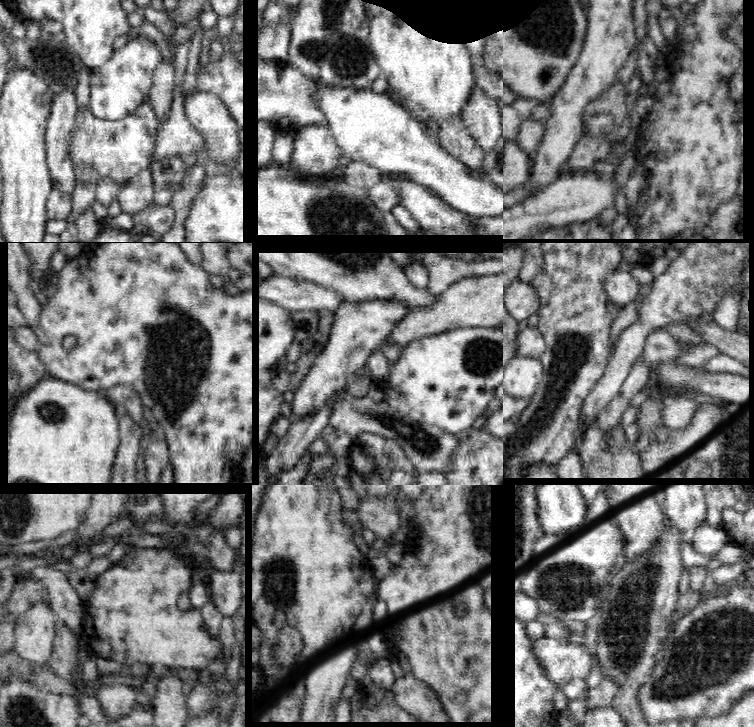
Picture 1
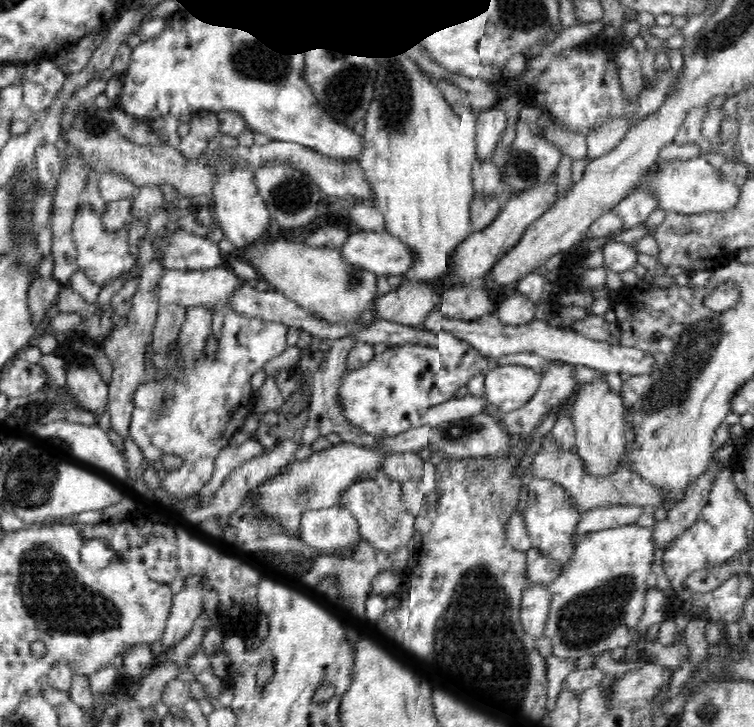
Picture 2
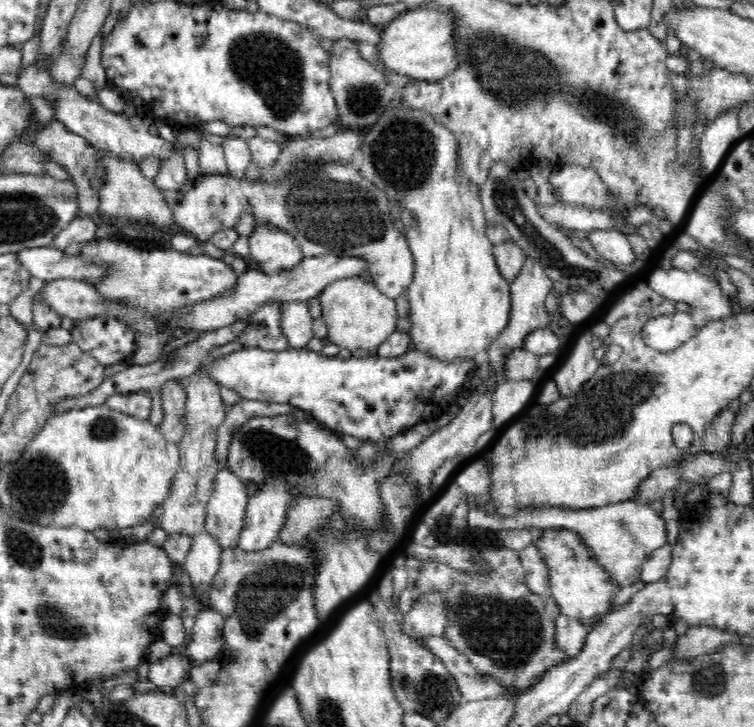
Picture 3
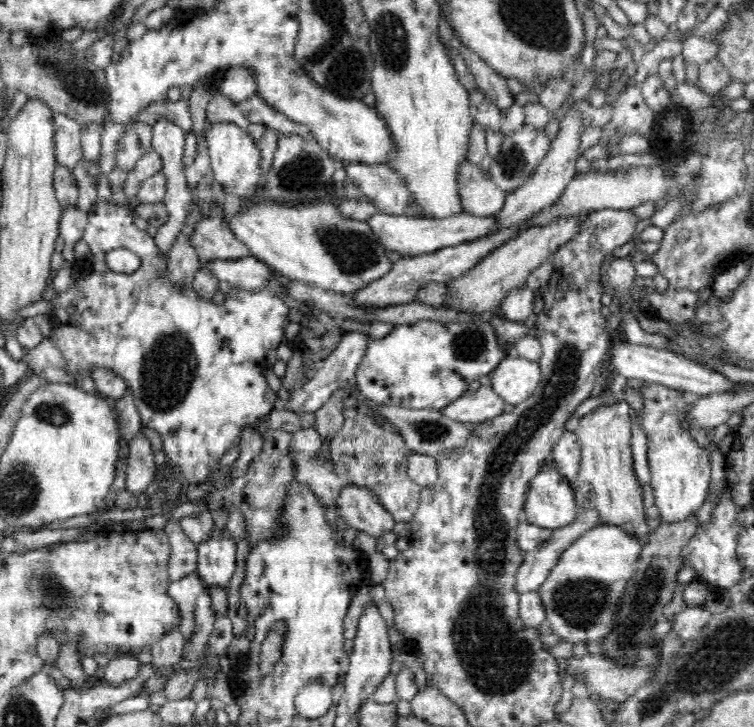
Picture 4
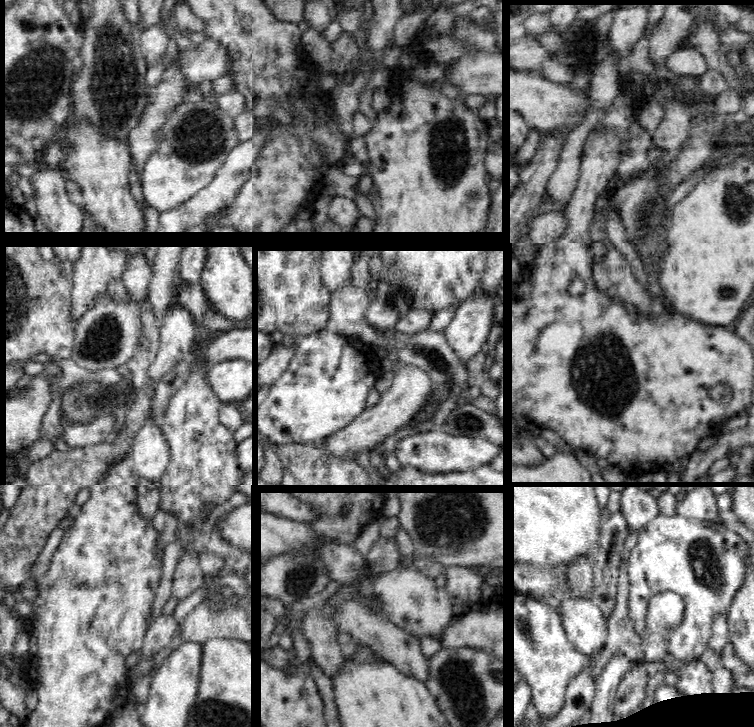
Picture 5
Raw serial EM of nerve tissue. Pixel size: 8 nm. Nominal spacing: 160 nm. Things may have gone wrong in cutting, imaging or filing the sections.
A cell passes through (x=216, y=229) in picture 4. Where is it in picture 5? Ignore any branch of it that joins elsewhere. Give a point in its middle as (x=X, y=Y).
(x=517, y=450)

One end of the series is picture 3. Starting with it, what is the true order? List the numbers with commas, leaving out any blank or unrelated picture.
3, 2, 4, 1, 5

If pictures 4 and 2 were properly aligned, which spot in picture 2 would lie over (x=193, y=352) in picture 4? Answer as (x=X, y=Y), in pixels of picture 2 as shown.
(x=184, y=375)

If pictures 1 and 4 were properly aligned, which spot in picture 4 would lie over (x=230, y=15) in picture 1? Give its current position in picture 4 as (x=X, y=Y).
(x=237, y=14)

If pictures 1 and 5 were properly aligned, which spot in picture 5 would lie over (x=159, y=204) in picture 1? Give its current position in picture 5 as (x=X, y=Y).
(x=611, y=507)

